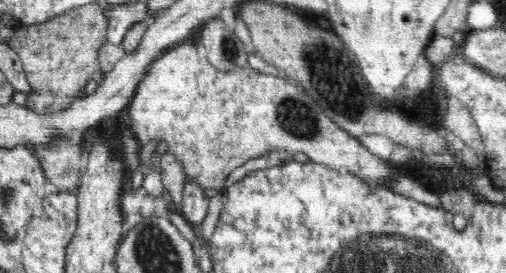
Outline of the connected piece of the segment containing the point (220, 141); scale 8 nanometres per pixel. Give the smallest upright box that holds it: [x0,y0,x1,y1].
[127,42,396,189]

